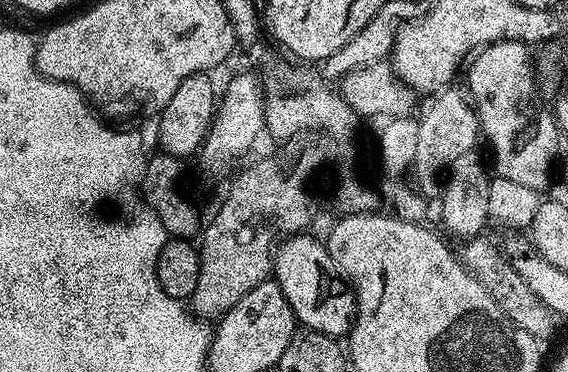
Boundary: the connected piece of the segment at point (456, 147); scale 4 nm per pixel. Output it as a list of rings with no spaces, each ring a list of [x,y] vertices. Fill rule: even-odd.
[[[444,89],[435,96],[436,99],[418,119],[418,153],[410,168],[420,183],[428,183],[436,174],[447,172],[462,153],[473,150],[478,143],[480,123],[476,120],[476,109],[472,106],[469,96],[463,90]]]

